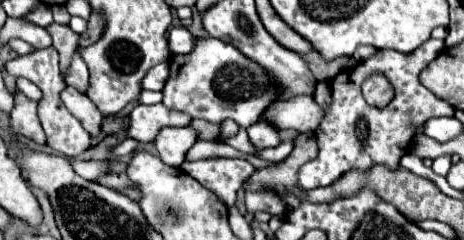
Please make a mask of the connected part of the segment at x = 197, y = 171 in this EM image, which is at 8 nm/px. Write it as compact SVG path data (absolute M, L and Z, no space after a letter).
M221 158L217 160L195 160L195 162L183 162L181 170L193 176L197 182L205 184L211 192L219 196L221 202L225 202L229 208L235 204L237 190L247 182L247 178L257 170L247 160L229 160Z

